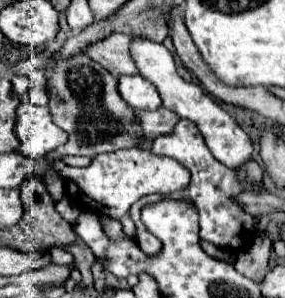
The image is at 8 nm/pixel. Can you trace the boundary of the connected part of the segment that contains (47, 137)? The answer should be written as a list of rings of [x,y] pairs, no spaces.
[[[22,103],[16,113],[16,137],[20,141],[22,155],[38,161],[66,143],[68,133],[52,121],[48,107]]]

